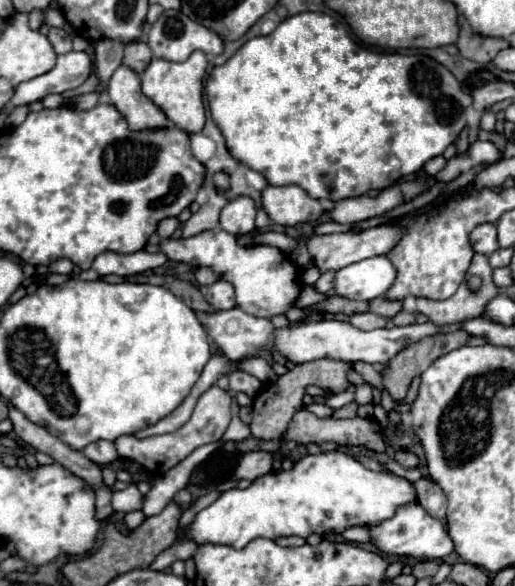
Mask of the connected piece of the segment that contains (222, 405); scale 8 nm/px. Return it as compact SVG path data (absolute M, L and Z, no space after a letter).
M214 385L206 393L200 395L190 421L186 425L182 425L178 431L166 433L166 435L152 435L152 437L144 437L144 439L138 439L136 435L122 435L114 441L118 455L128 457L132 461L138 461L140 465L154 471L156 475L164 475L168 469L172 469L182 459L186 459L196 447L222 439L222 435L230 423L230 403L232 403L230 393Z

